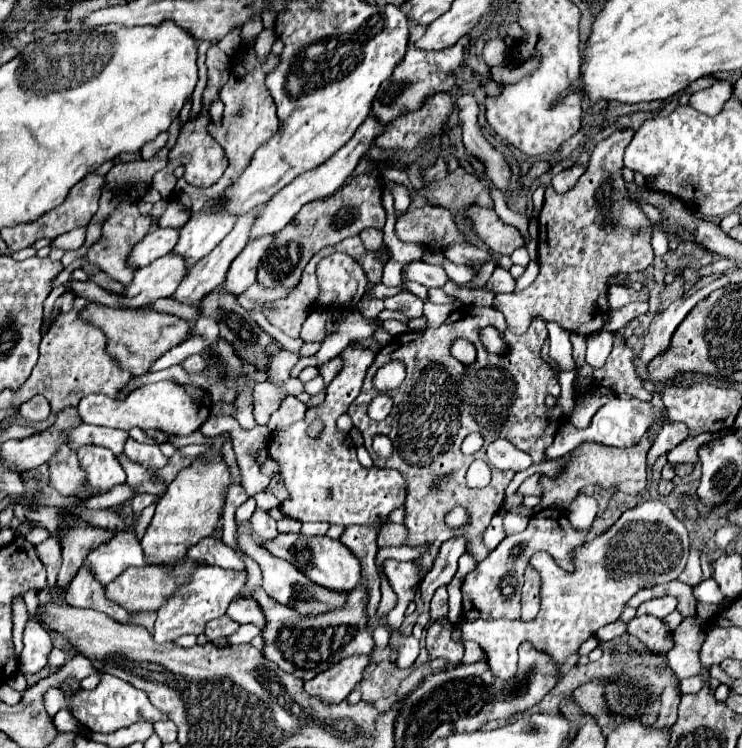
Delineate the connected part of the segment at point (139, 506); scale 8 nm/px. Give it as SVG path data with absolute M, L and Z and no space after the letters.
M137 494L137 496L131 499L131 507L135 515L140 516L147 506L155 504L157 500L159 500L159 498L155 498L155 496L151 496L151 494Z

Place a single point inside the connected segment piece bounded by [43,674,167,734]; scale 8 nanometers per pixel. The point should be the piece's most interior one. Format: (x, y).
(113, 704)

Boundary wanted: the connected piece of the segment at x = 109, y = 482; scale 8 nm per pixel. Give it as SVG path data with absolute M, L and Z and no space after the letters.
M87 446L79 448L79 466L85 472L85 484L93 494L109 492L113 486L125 482L125 472L115 458L115 454L107 448Z

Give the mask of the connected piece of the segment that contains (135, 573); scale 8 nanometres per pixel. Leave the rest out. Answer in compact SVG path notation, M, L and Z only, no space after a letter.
M187 560L183 564L171 566L171 568L163 568L163 566L145 566L145 568L127 568L123 570L115 580L111 580L105 586L105 596L119 604L121 608L125 608L127 612L147 612L147 610L159 610L163 600L167 600L167 596L171 596L171 592L183 584L183 580L189 580L191 572L195 568L193 560Z

